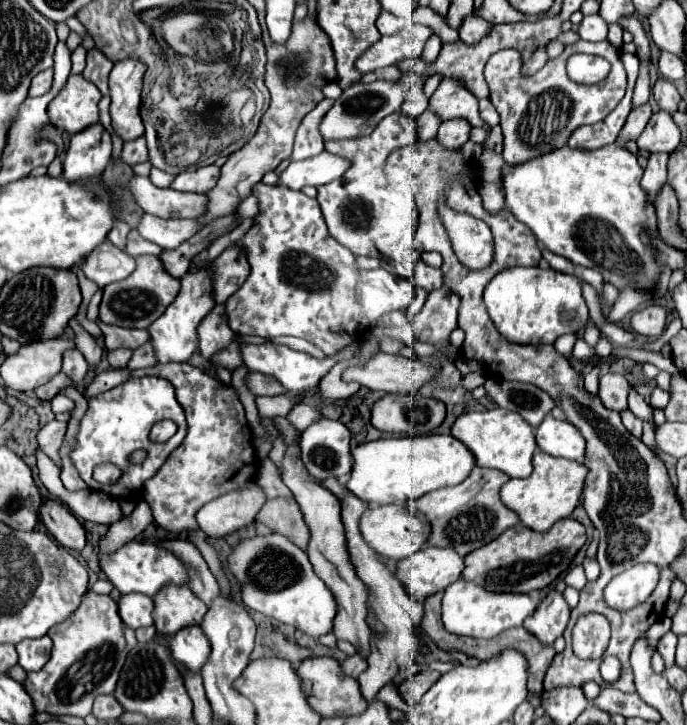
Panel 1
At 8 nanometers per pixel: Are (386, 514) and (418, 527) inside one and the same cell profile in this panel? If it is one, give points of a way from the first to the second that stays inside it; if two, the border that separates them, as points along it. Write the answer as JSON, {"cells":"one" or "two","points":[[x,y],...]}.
{"cells":"one","points":[[402,521]]}

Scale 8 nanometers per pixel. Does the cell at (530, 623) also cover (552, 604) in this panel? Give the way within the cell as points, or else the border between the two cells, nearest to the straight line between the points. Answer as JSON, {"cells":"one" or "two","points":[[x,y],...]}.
{"cells":"one","points":[[546,619]]}

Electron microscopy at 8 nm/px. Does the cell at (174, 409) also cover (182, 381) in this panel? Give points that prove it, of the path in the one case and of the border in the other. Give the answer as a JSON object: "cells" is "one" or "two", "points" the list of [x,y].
{"cells":"two","points":[[143,377],[159,376],[170,381],[174,387],[177,401],[179,401],[184,409],[188,425],[187,436],[181,445],[175,449]]}

